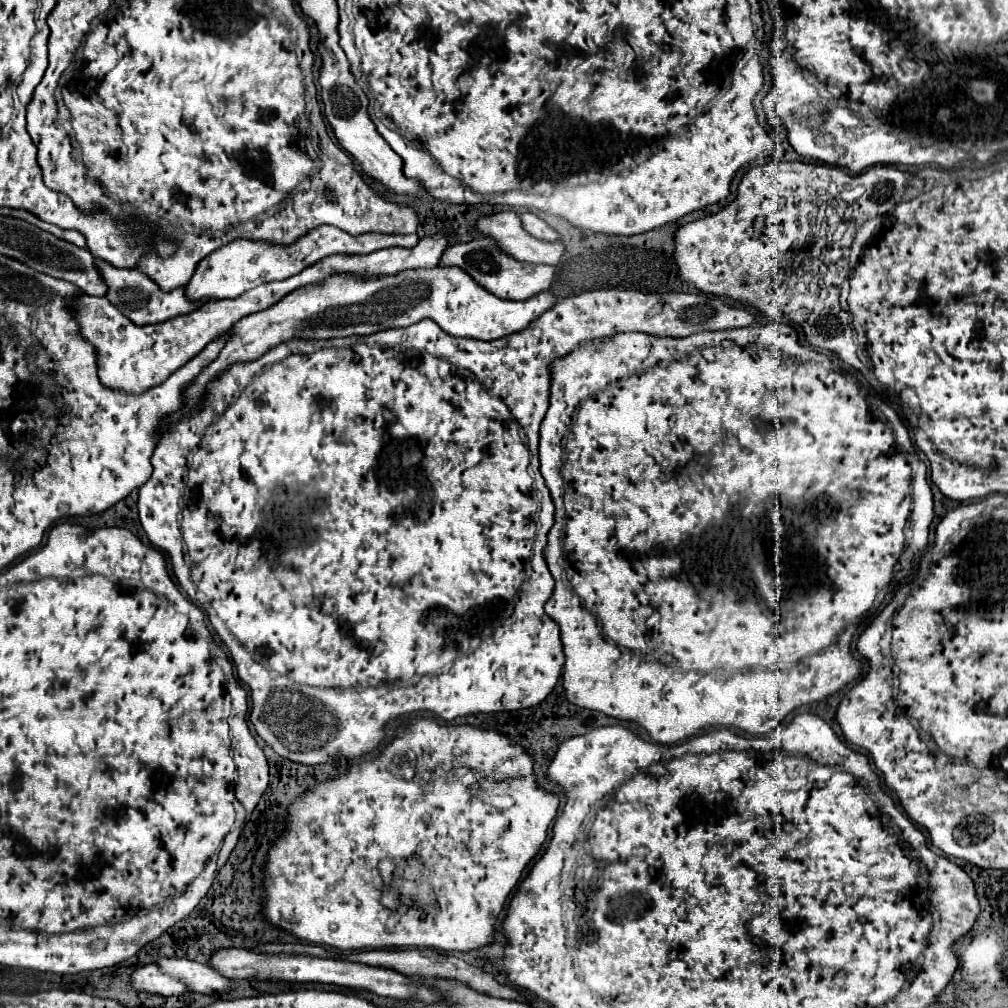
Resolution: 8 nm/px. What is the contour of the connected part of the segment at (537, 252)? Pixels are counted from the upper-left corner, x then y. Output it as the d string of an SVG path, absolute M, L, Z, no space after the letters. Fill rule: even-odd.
M500 212L478 220L476 226L484 236L496 238L500 248L512 254L516 260L532 264L552 264L556 266L564 254L564 244L560 240L546 242L530 236L516 212Z

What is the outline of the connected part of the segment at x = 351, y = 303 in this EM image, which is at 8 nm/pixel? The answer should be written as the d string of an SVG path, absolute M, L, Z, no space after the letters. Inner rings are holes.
M434 266L434 268L416 268L416 270L404 270L400 274L392 274L392 276L374 276L374 278L362 278L356 274L348 274L348 272L338 272L328 276L324 282L320 284L312 284L312 286L304 286L300 290L294 290L292 294L284 296L284 300L276 302L274 306L270 306L268 310L260 310L260 314L250 314L248 318L242 318L240 322L236 322L236 326L232 326L234 336L228 340L226 348L220 352L220 356L206 368L202 370L202 374L196 378L196 382L184 392L186 396L186 404L180 412L176 412L174 416L170 416L162 428L166 430L170 422L178 420L180 416L184 416L188 412L188 408L194 408L202 394L204 394L204 386L214 380L222 370L226 370L230 364L234 362L248 362L254 358L260 358L264 352L268 352L268 348L292 340L292 338L304 338L304 340L314 340L314 338L336 338L336 336L364 336L364 334L374 334L380 330L388 330L388 328L402 328L402 326L410 326L416 324L424 318L434 320L444 332L448 332L450 336L462 336L462 338L478 338L478 340L496 340L508 334L516 334L522 332L524 328L528 328L536 318L540 318L548 308L552 308L556 304L556 296L550 294L550 290L546 292L538 292L536 296L528 298L528 300L520 300L520 302L508 302L508 300L500 300L496 298L492 292L484 290L480 284L472 282L472 278L468 278L468 274L464 274L464 270L460 270L458 266Z

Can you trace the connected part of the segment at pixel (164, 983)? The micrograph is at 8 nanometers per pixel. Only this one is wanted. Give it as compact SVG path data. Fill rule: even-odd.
M148 964L148 966L142 966L142 968L134 970L132 980L134 980L136 990L144 990L144 992L150 992L150 994L182 996L182 994L190 992L190 988L186 986L184 980L172 978L170 974L162 972L158 968L158 964Z

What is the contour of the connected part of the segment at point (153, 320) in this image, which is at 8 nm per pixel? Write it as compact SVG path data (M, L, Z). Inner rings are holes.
M100 260L100 268L104 270L104 280L108 282L108 300L126 316L130 318L134 324L158 324L158 322L164 322L168 318L174 318L178 314L184 314L184 312L192 312L196 308L200 308L202 304L206 304L208 300L200 300L200 302L192 302L186 298L184 294L184 288L176 288L176 290L170 290L170 292L164 292L160 290L160 286L148 278L144 272L140 270L122 270L122 268L114 268L110 266L108 262Z

